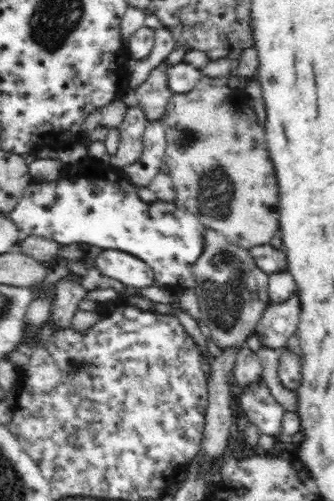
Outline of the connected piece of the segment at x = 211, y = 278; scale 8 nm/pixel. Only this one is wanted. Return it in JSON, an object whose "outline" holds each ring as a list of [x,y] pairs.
{"outline":[[[204,231],[205,246],[193,267],[194,288],[202,321],[210,328],[218,348],[242,349],[257,327],[266,307],[271,304],[268,293],[269,274],[256,267],[250,249],[234,245],[220,232]]]}

